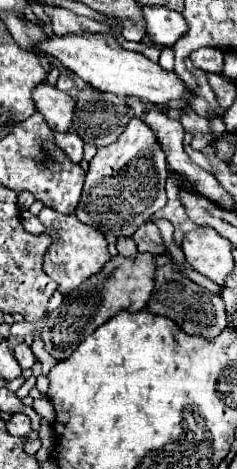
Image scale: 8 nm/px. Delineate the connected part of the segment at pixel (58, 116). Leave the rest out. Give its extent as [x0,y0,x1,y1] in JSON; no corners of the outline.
[33,82,75,132]

